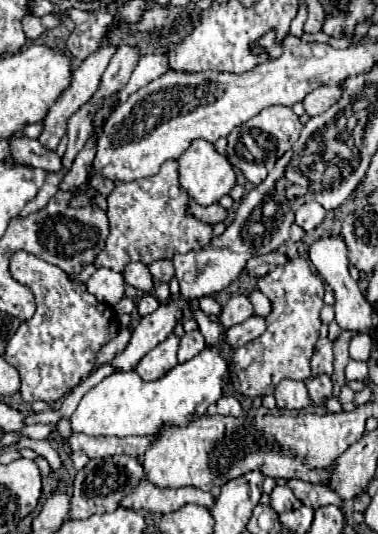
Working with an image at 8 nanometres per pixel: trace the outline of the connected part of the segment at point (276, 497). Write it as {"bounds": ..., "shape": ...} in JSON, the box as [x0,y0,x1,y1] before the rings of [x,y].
{"bounds":[271,486,297,514],"shape":[[[275,486],[275,490],[271,492],[271,508],[281,514],[287,510],[293,510],[297,506],[297,498],[291,492],[289,486]]]}

